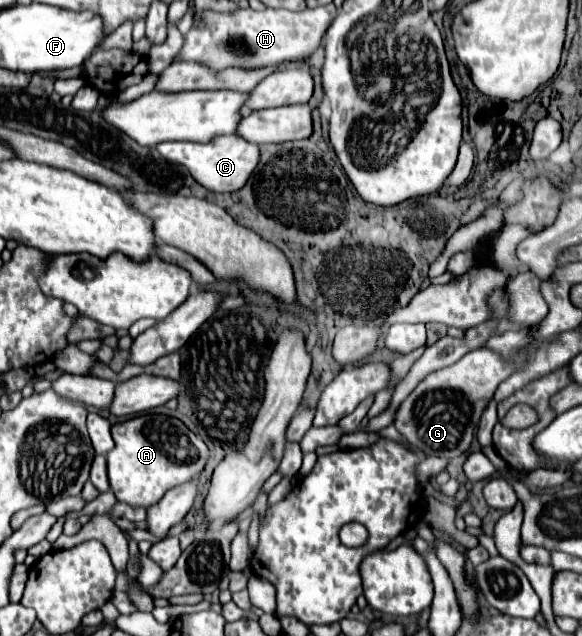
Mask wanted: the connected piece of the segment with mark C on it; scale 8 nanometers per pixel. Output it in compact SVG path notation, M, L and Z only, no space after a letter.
M238 135L232 137L214 137L208 143L190 143L190 141L166 141L160 143L158 153L166 161L174 161L178 165L184 165L190 175L208 191L212 193L234 193L236 189L242 189L260 163L260 147L254 143L244 141Z

